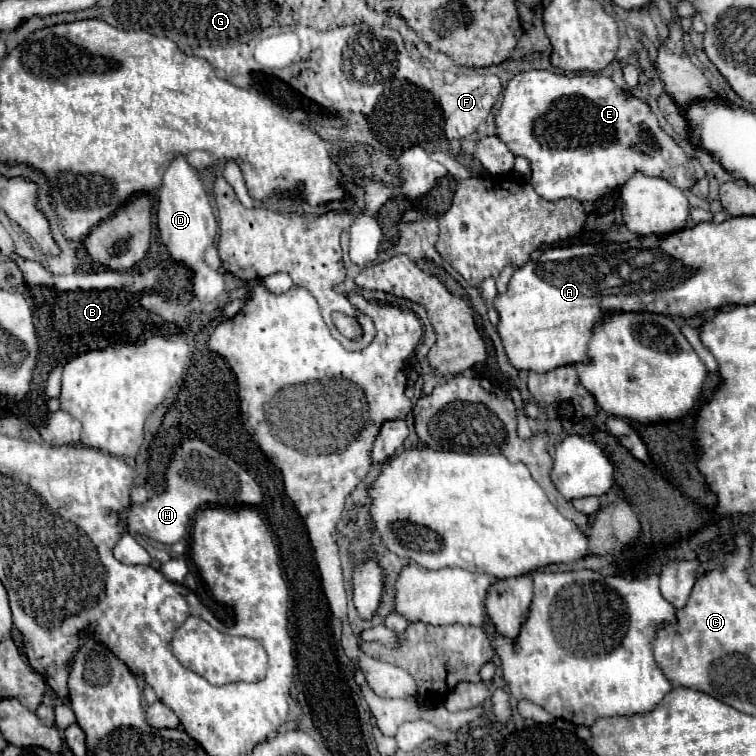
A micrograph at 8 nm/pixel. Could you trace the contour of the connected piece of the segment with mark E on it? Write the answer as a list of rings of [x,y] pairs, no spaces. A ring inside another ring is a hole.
[[[549,70],[515,74],[495,114],[495,134],[515,156],[529,160],[531,186],[545,200],[575,198],[595,202],[601,196],[613,194],[613,190],[623,186],[635,172],[661,176],[681,190],[689,190],[695,182],[693,166],[685,160],[685,150],[663,132],[649,104],[601,74],[555,74]]]

